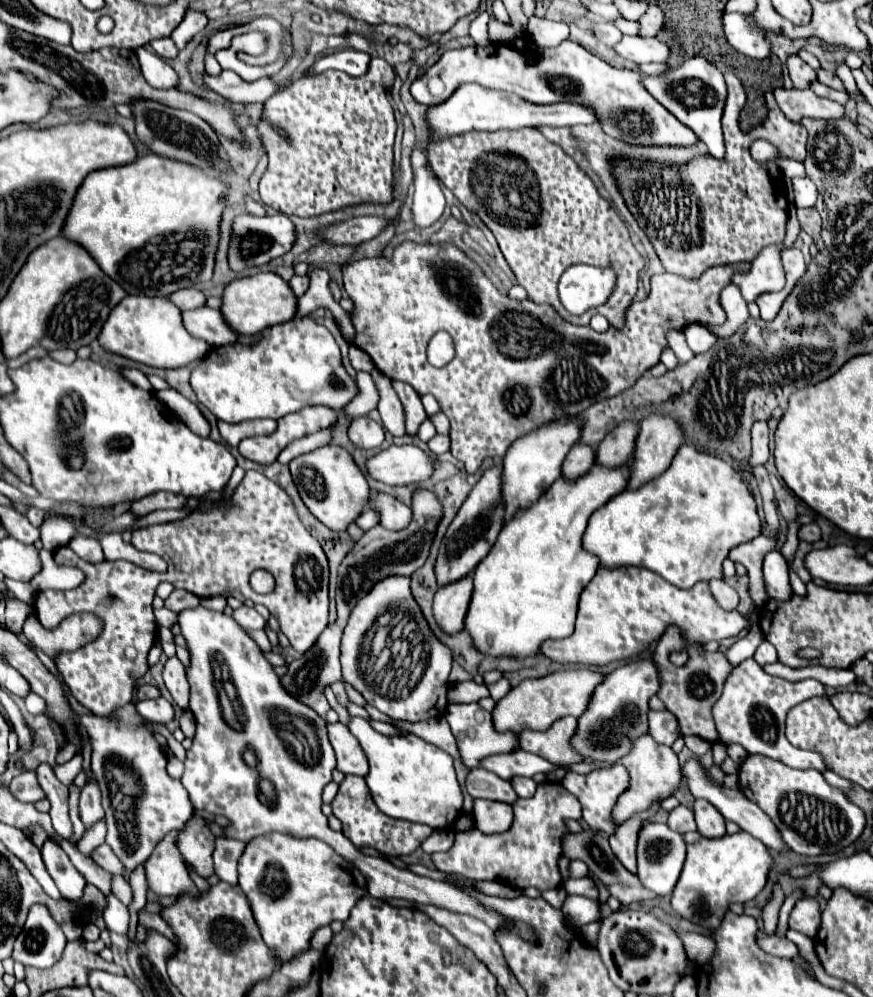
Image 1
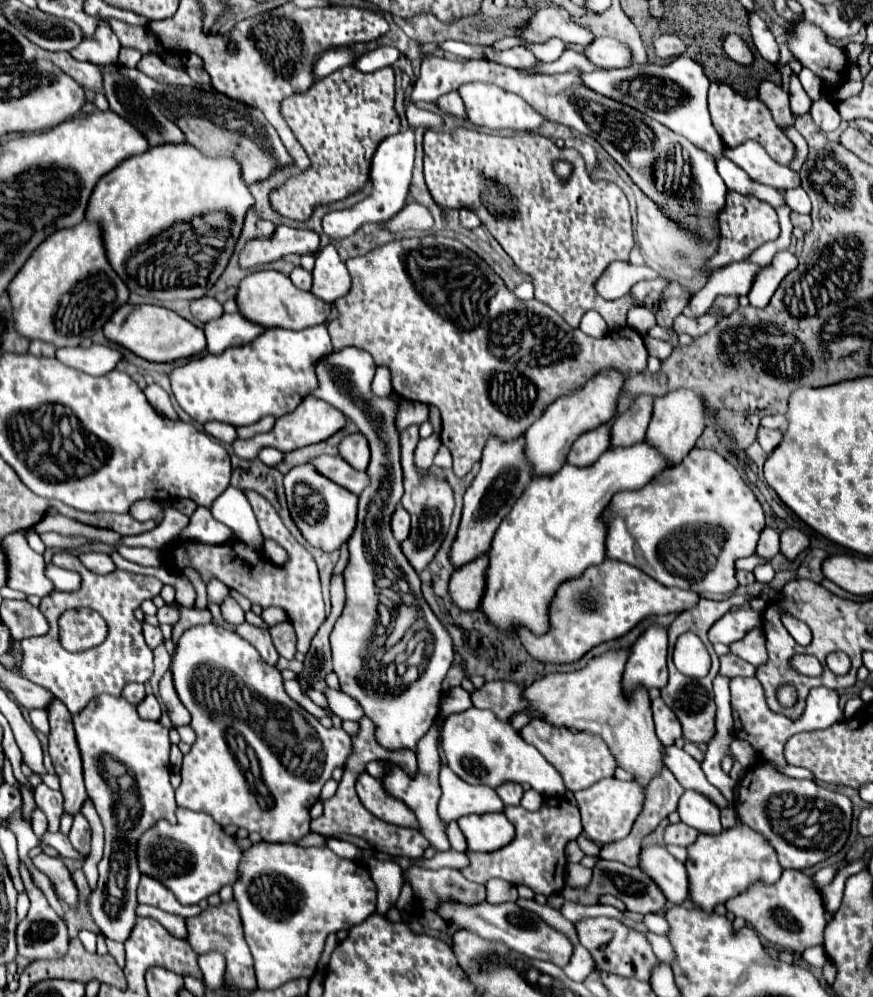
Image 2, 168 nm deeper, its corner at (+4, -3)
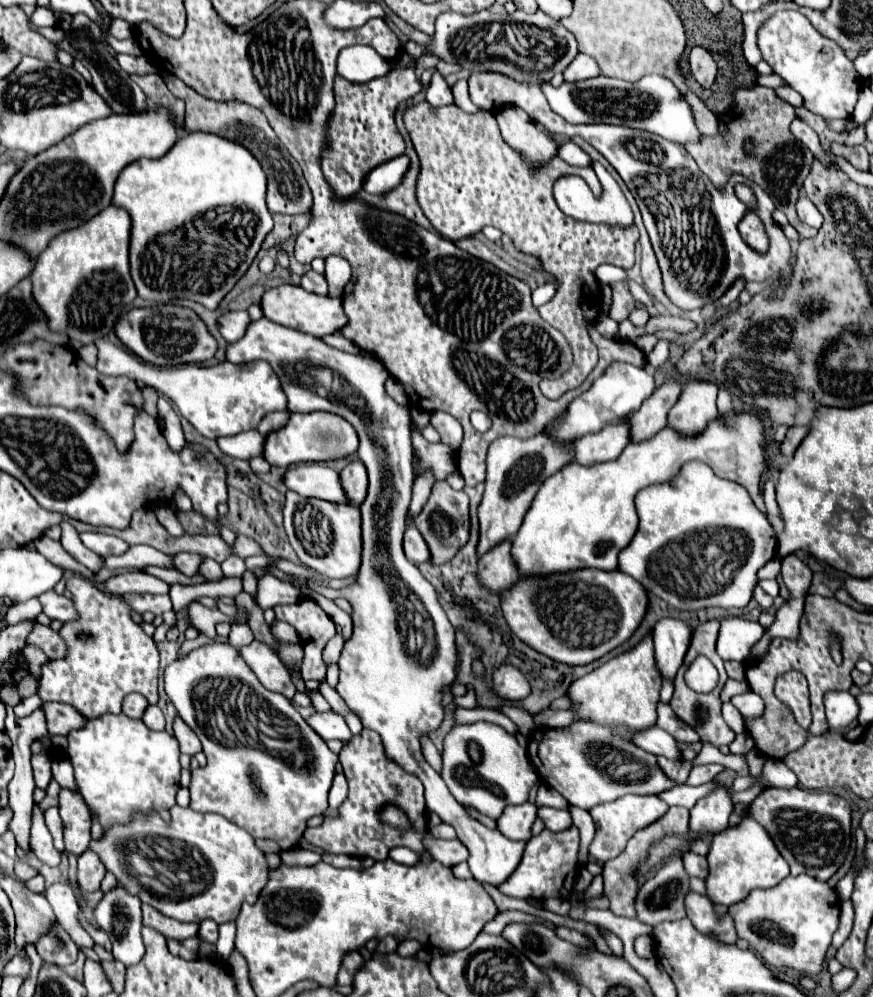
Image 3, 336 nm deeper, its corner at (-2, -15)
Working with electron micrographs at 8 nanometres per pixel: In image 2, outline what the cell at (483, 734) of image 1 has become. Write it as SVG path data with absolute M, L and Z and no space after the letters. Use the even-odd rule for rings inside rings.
M468 708L464 712L450 714L442 726L440 746L448 768L468 784L486 784L494 790L506 782L528 784L542 796L564 796L566 792L562 776L554 766L550 766L536 748L526 744L508 722L498 720L490 710Z

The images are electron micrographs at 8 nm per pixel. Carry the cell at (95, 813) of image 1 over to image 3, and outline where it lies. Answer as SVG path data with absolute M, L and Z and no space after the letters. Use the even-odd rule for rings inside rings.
M88 848L78 856L78 884L80 884L80 888L84 888L88 892L98 890L100 882L104 878L104 872L106 872L106 868L94 850Z

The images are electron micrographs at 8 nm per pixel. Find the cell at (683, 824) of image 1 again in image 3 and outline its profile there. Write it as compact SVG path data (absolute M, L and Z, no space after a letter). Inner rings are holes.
M686 852L686 854L682 856L682 862L684 862L684 868L686 868L686 872L688 872L690 876L698 876L698 878L704 880L704 876L706 876L706 872L708 872L708 862L706 862L704 856L694 854L694 852Z

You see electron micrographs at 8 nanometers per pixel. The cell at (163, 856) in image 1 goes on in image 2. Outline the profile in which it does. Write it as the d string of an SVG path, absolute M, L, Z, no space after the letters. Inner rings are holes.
M142 876L142 880L140 880L138 902L148 904L148 906L156 906L164 912L170 912L170 914L176 914L176 916L182 916L182 918L190 918L190 916L200 914L200 906L182 906L182 904L178 904L174 894L150 876Z

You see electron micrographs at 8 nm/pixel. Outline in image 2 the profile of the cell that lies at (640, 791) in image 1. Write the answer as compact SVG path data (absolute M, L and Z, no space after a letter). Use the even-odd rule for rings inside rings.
M630 648L628 650L608 650L602 656L596 656L596 658L588 660L588 664L580 670L546 674L524 690L524 698L530 702L530 708L526 712L530 712L530 710L542 712L544 720L554 724L554 726L586 730L586 732L594 732L594 734L602 736L606 740L606 744L610 746L612 754L616 756L618 764L624 770L632 772L636 776L636 782L646 786L652 780L652 776L656 776L658 770L664 766L664 762L662 762L662 744L660 744L660 740L656 738L656 732L654 732L648 690L646 688L634 688L628 694L626 688L622 688L622 670L626 666L628 656L630 656Z

